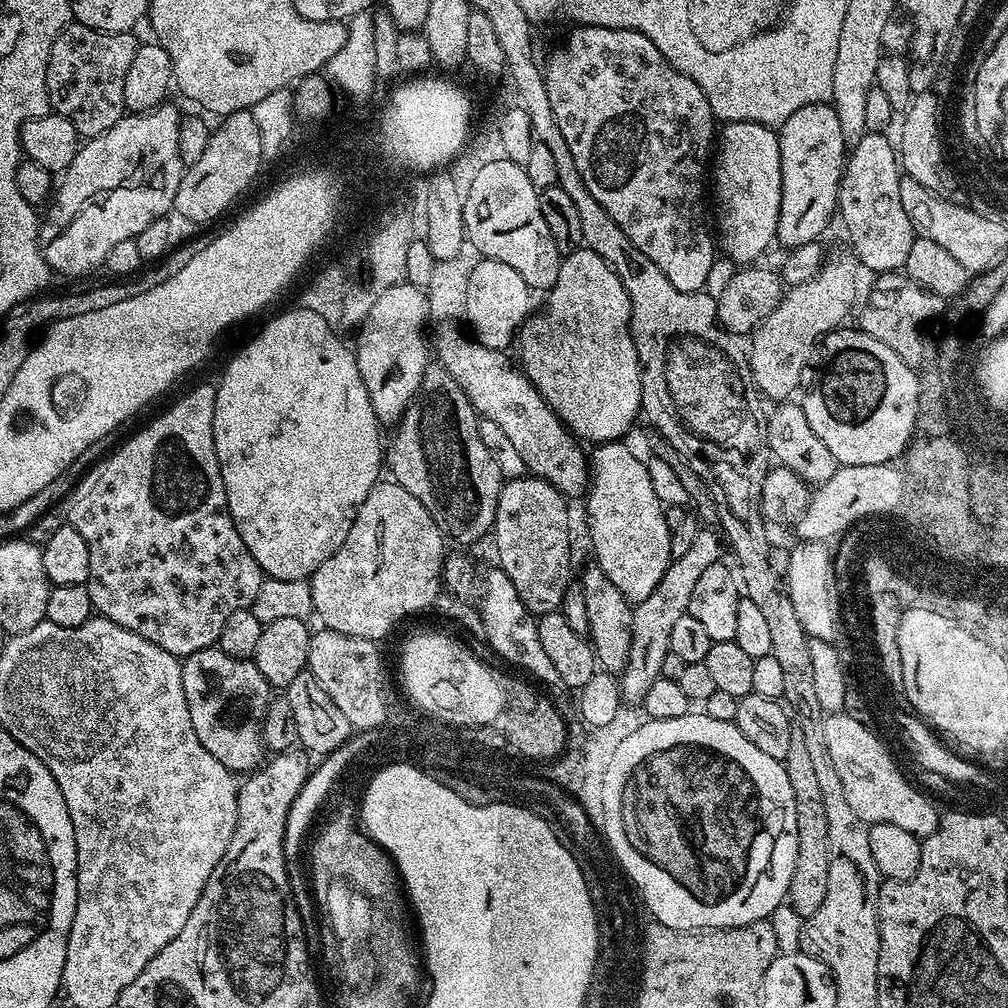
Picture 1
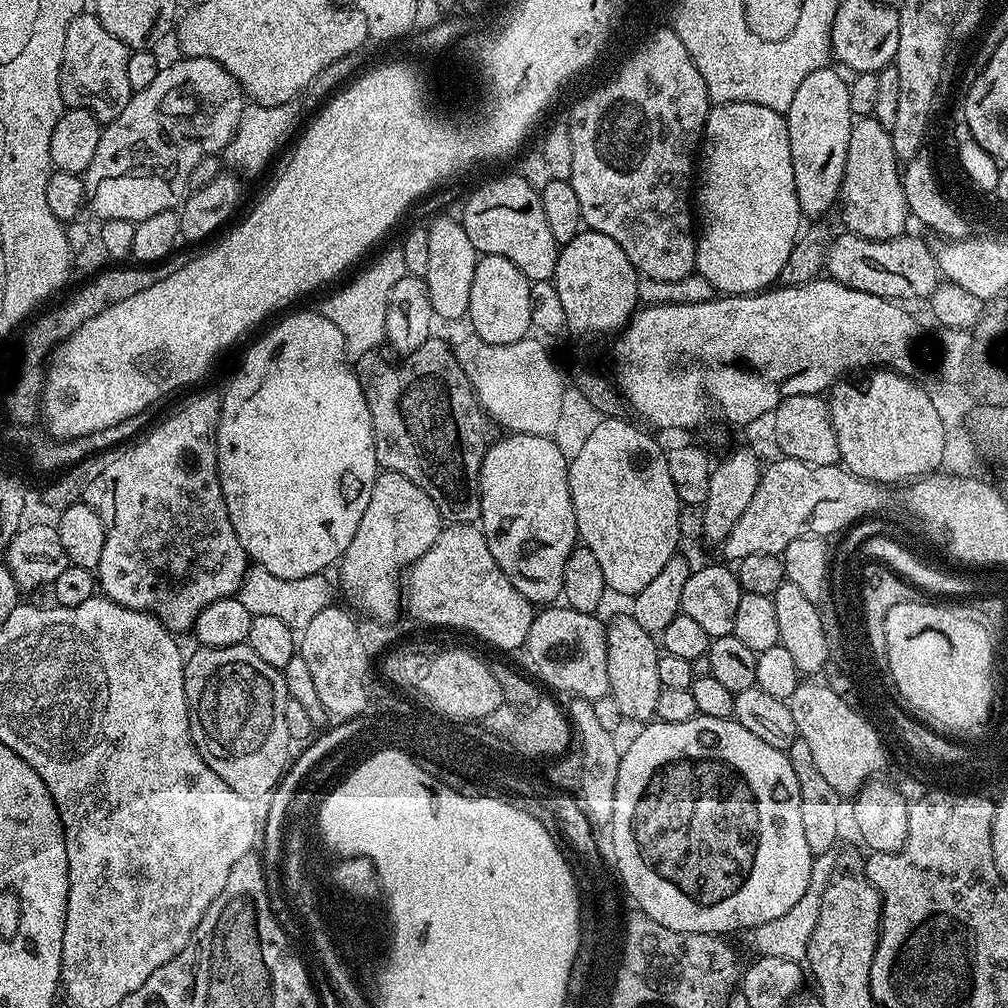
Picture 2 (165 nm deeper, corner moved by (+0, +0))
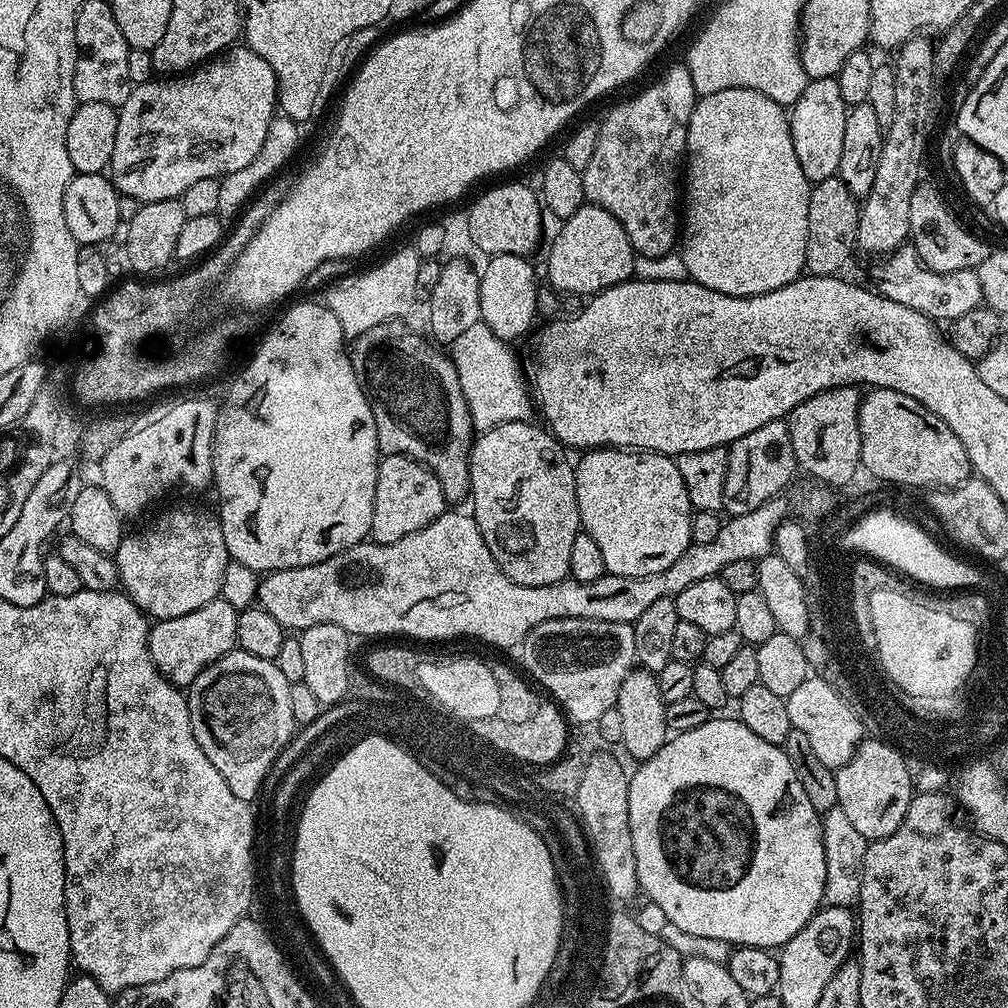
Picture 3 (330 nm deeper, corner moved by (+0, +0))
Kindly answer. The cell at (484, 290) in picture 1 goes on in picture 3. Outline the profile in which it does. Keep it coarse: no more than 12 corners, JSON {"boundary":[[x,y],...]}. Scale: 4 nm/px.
{"boundary":[[493,256],[480,274],[480,319],[498,339],[533,331],[531,259]]}

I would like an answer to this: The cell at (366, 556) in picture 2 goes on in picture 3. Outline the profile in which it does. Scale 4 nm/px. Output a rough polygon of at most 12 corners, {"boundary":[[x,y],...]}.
{"boundary":[[384,456],[371,539],[398,542],[446,511],[425,464]]}

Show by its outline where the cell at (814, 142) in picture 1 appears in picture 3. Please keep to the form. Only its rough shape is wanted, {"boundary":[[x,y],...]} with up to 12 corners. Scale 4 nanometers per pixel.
{"boundary":[[834,78],[791,105],[809,182],[839,173],[848,108]]}

